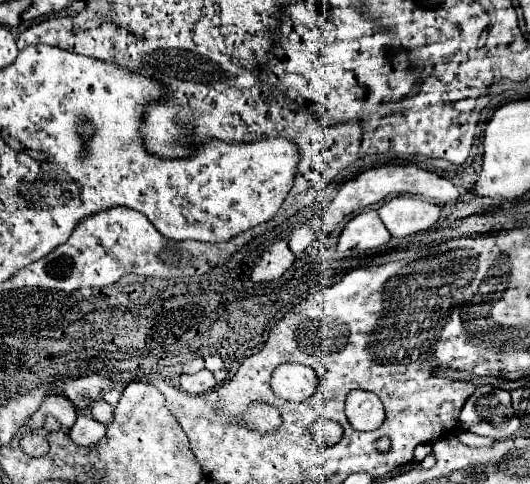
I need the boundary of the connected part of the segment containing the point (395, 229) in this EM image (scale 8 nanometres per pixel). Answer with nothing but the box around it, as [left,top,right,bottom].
[377,195,439,239]

